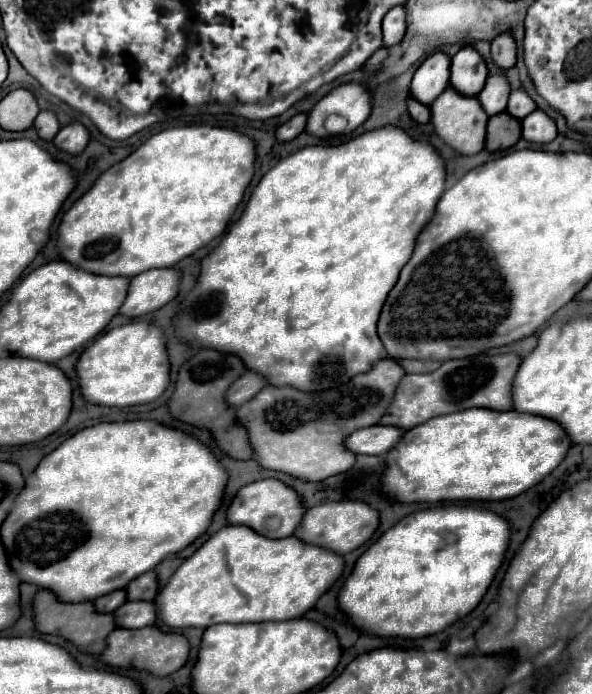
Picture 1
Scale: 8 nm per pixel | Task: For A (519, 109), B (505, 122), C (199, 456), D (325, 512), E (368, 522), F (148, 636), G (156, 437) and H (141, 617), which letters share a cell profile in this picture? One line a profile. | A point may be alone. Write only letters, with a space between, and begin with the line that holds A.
A
B
C G
D E
F
H

